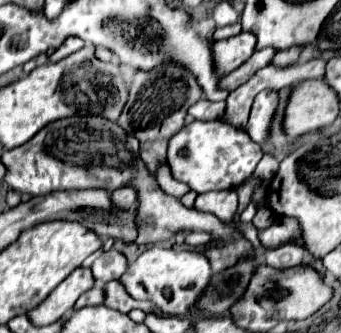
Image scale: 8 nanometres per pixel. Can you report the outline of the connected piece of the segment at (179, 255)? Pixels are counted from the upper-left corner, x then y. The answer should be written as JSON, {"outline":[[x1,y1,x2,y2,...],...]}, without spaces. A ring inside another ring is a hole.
{"outline":[[147,247,129,269,119,277,121,285,133,299,147,299,153,301,165,313,185,313,189,305,197,301,205,285,209,283,213,271,209,261,195,249,161,249,161,247]]}

